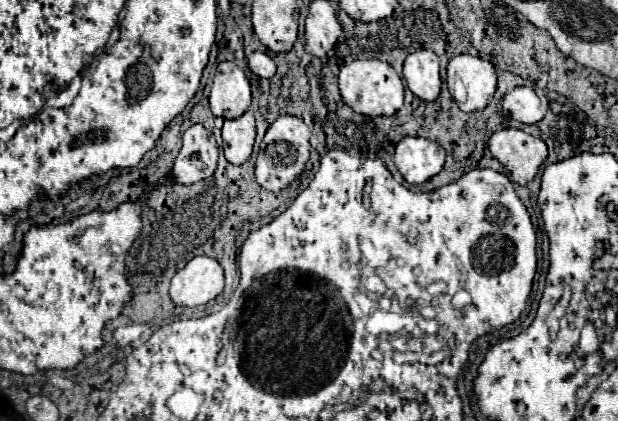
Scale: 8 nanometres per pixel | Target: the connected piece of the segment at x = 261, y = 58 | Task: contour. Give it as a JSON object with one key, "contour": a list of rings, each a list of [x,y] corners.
{"contour":[[[259,50],[251,52],[251,54],[247,56],[247,62],[249,62],[251,72],[257,74],[257,76],[261,76],[261,78],[273,78],[275,68],[277,68],[275,62],[271,60],[271,56],[265,54],[265,52],[259,52]]]}

